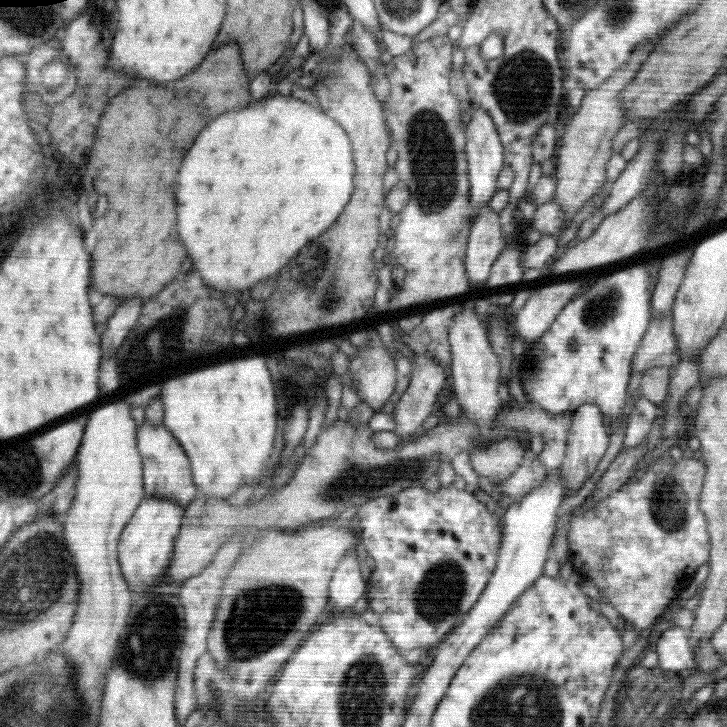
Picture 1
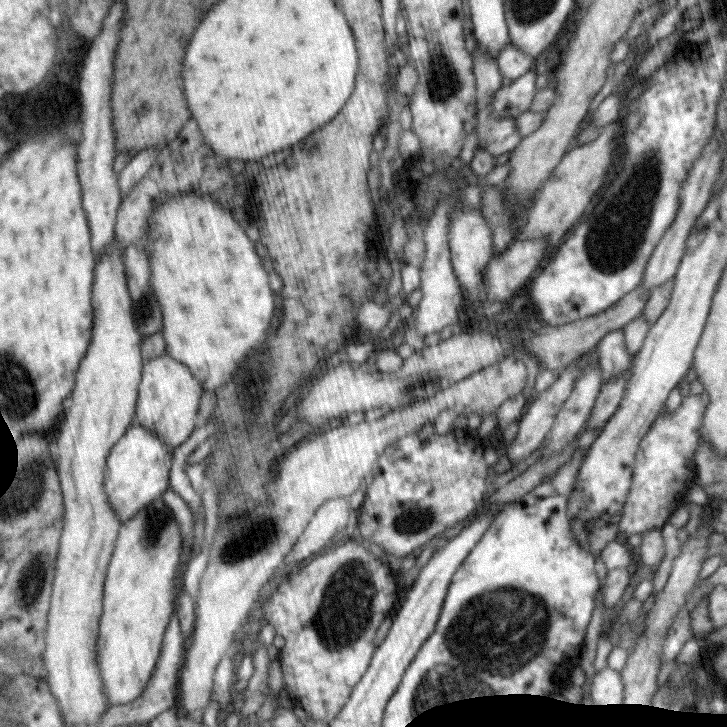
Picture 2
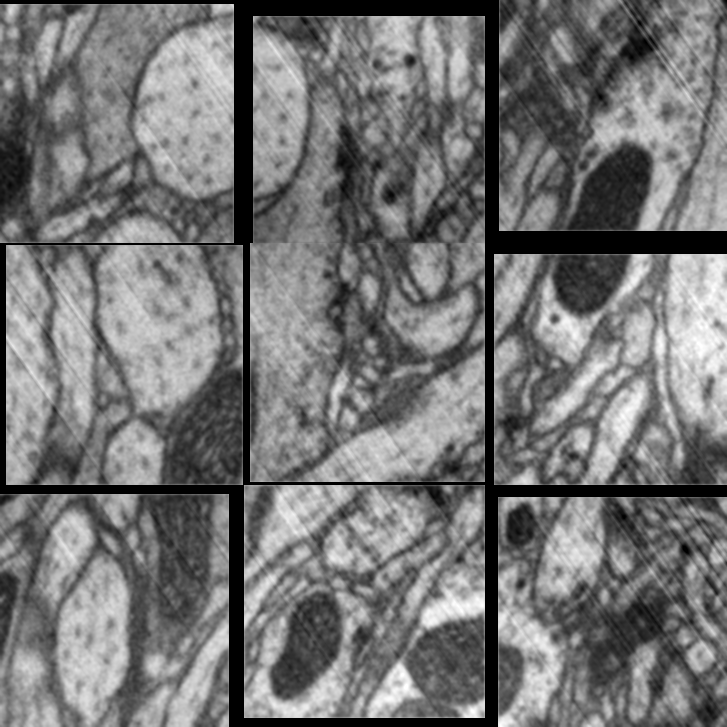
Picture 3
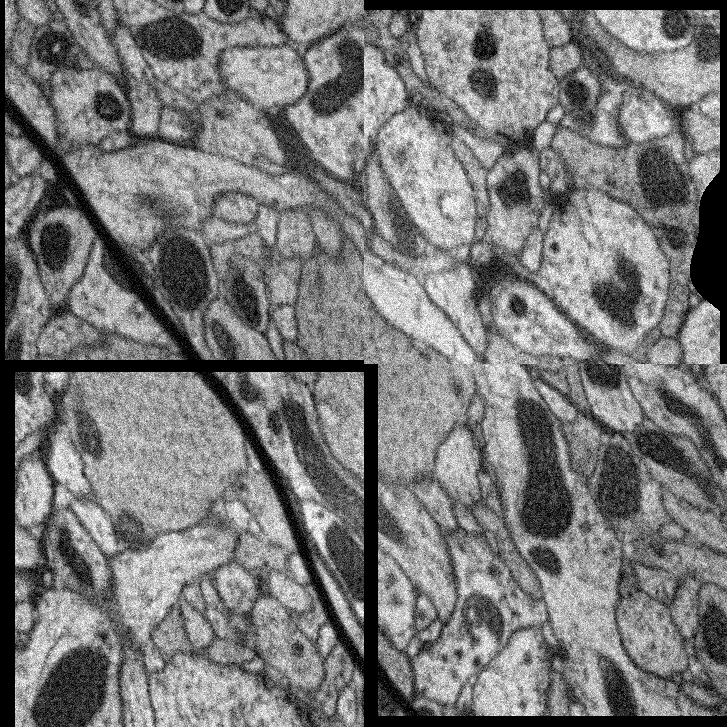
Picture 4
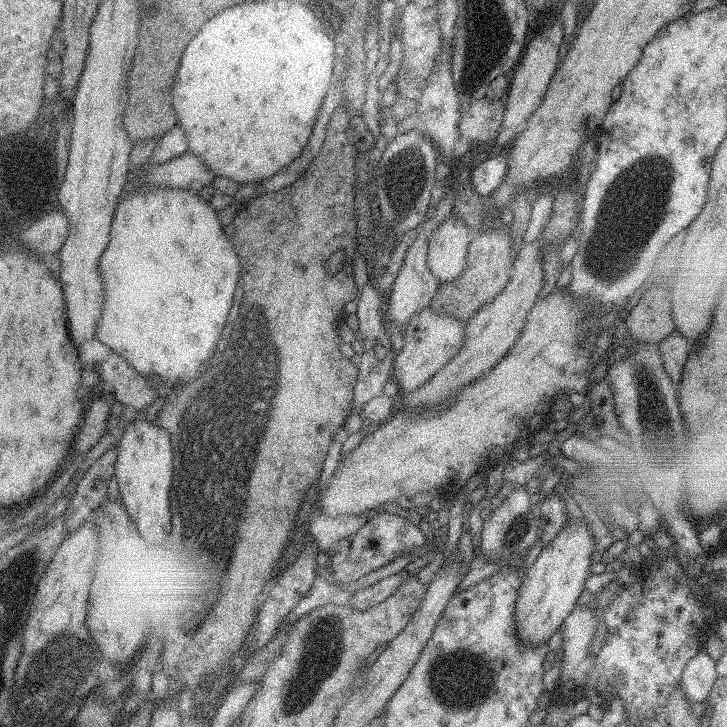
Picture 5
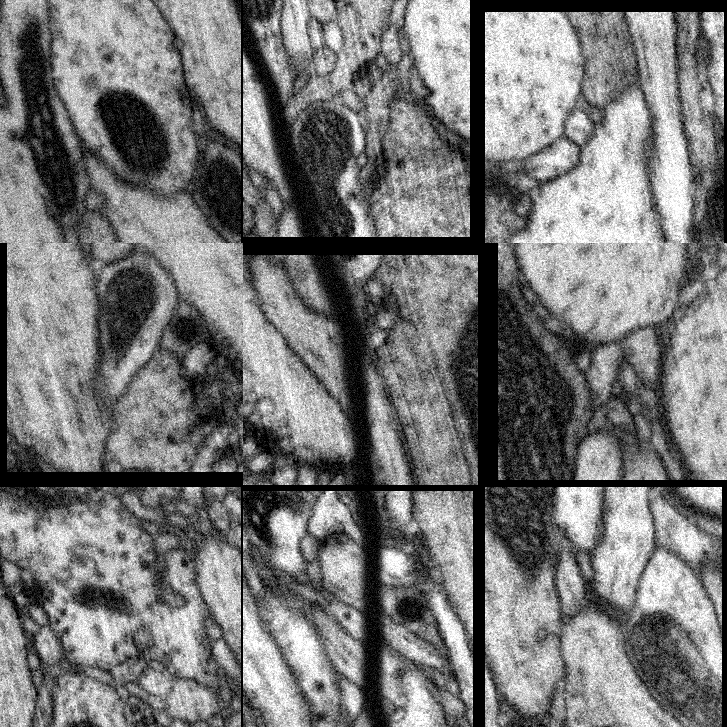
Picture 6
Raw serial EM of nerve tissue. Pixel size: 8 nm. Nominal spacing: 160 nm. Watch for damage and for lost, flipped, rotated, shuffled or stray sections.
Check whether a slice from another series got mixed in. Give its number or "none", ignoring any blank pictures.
4

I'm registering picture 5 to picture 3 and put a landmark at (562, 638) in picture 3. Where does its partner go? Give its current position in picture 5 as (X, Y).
(557, 636)

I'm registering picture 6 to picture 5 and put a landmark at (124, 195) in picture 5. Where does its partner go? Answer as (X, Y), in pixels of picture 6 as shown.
(632, 187)

